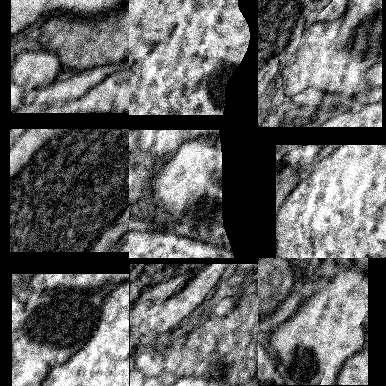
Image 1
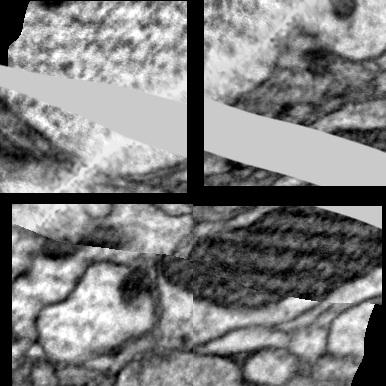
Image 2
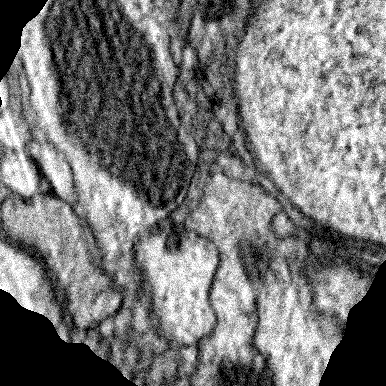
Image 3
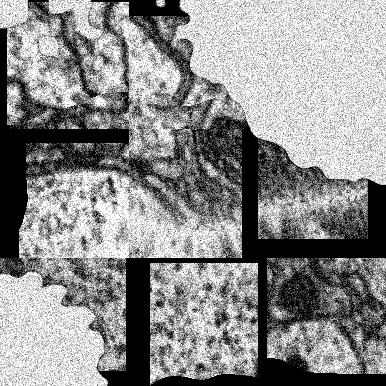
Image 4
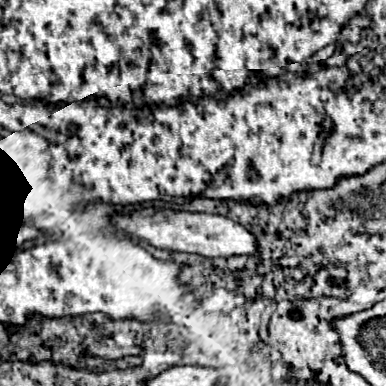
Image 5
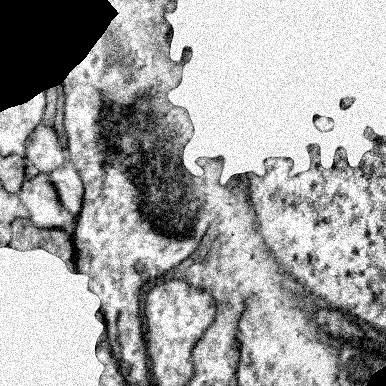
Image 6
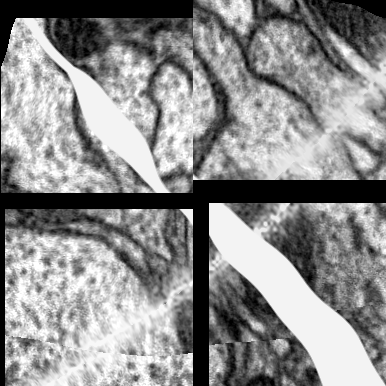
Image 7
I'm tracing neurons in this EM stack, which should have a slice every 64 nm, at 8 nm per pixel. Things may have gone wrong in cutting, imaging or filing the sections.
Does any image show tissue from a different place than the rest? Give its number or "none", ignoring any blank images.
5

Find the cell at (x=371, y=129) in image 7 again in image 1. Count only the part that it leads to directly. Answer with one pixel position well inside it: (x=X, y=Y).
(x=36, y=69)

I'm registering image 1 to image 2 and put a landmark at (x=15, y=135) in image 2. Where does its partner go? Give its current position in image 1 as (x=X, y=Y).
(x=211, y=228)

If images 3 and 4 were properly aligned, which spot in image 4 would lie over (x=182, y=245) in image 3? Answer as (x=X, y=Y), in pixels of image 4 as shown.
(x=151, y=93)

